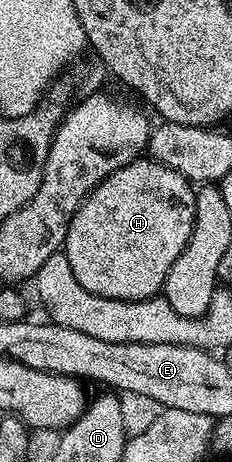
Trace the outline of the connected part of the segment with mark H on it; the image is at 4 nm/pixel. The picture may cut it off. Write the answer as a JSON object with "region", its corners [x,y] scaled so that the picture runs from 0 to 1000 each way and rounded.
{"region":[[[651,340],[578,344],[534,361],[517,361],[491,374],[474,374],[474,383],[444,387],[440,394],[362,429],[362,442],[319,461],[310,485],[293,489],[293,509],[276,515],[276,532],[267,537],[267,543],[293,552],[302,569],[315,574],[353,617],[388,628],[397,636],[431,636],[457,645],[591,649],[685,641],[707,610],[724,606],[728,582],[750,574],[759,558],[793,545],[793,537],[810,532],[810,517],[828,511],[828,491],[845,485],[845,435],[853,422],[841,411],[832,416],[828,411],[836,411],[832,398],[806,381]]]}

